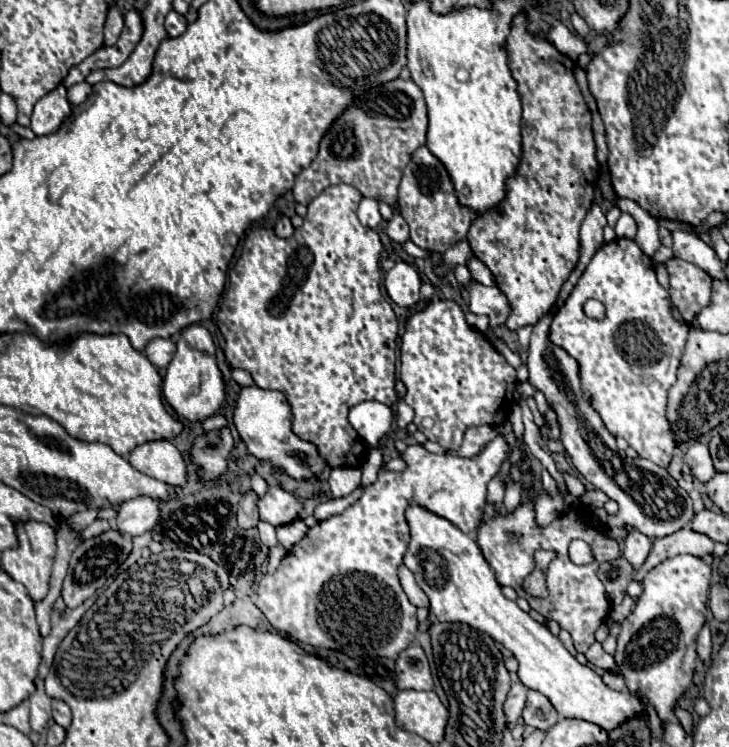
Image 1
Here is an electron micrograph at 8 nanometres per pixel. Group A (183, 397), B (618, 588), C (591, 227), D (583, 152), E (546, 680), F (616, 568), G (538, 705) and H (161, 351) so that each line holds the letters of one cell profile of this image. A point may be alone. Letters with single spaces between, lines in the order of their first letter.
A
B F
C
D
E
G
H

